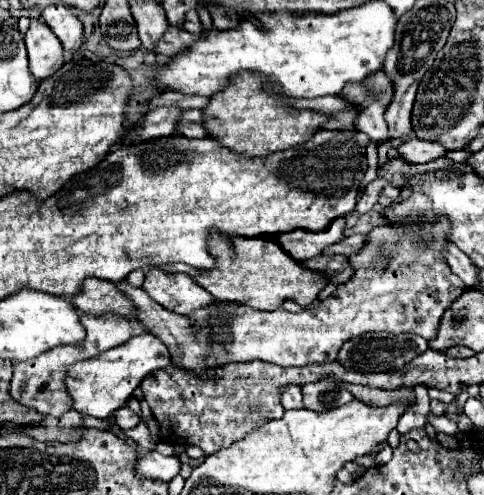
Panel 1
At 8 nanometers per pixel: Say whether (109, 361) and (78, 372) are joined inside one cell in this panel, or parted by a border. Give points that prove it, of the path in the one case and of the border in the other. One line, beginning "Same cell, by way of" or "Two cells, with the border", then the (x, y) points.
Same cell, by way of (95, 367)

